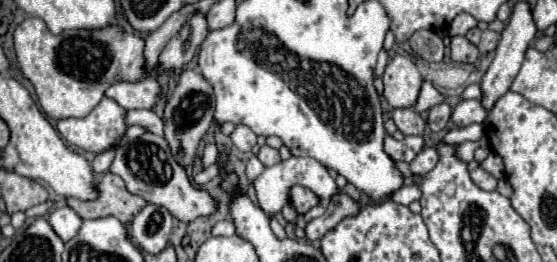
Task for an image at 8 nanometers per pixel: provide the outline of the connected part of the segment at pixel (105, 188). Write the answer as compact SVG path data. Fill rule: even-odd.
M104 173L96 183L98 197L92 201L80 201L76 197L68 199L68 207L78 213L80 219L100 219L100 217L116 217L122 223L134 219L136 211L140 211L146 201L138 195L126 191L124 181L118 175Z

